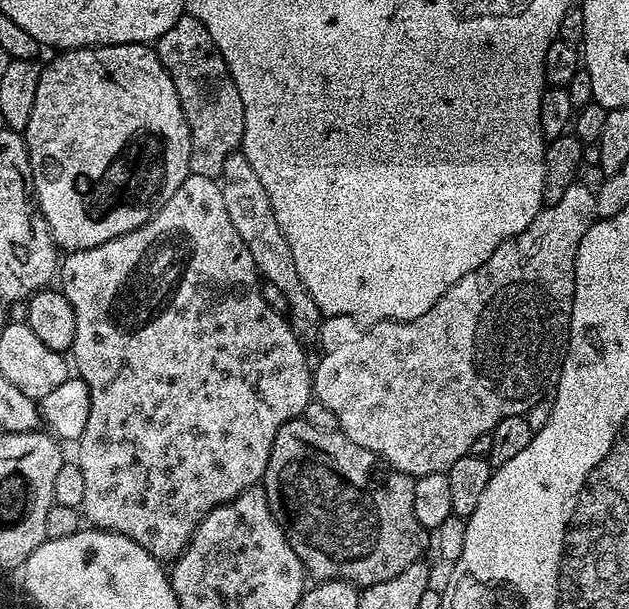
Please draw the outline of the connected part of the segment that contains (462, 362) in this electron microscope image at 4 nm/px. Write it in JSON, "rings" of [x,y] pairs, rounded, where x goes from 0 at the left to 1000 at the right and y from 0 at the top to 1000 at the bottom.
{"rings":[[[916,300],[892,320],[892,327],[865,335],[863,342],[838,373],[816,389],[798,396],[777,425],[765,432],[746,452],[739,452],[688,504],[676,511],[676,517],[663,517],[655,527],[598,527],[585,532],[579,547],[569,547],[558,540],[560,522],[521,519],[506,535],[504,555],[514,565],[514,581],[507,594],[498,599],[498,645],[504,657],[523,675],[529,675],[534,700],[542,706],[547,718],[561,727],[593,741],[603,755],[620,764],[634,777],[647,777],[655,787],[688,780],[690,777],[709,777],[727,754],[744,749],[755,731],[760,718],[773,719],[784,700],[797,695],[804,685],[830,685],[843,680],[844,663],[863,645],[863,637],[878,624],[886,601],[892,593],[892,563],[901,558],[901,539],[908,529],[908,493],[914,476],[914,427],[917,425],[917,406],[938,373],[940,365],[948,361],[946,320],[941,305]]]}

